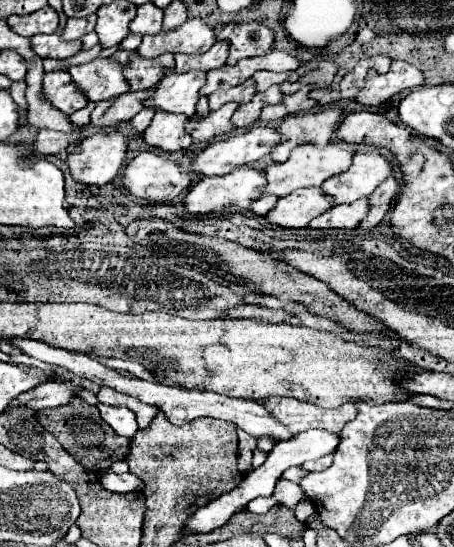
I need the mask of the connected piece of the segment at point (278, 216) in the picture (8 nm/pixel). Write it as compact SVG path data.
M321 187L297 189L277 201L277 205L267 213L269 223L279 227L307 227L311 219L319 217L333 207L331 197L323 193Z

